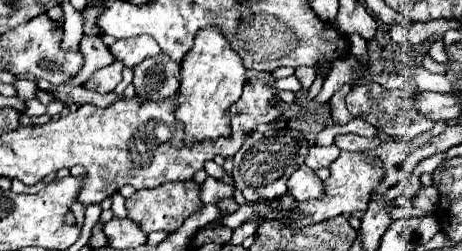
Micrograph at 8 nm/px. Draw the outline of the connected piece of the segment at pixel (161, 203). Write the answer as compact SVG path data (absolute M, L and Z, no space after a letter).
M187 180L187 182L167 182L167 184L161 184L157 188L137 190L131 198L125 200L125 204L127 204L129 218L135 220L145 234L149 234L149 232L173 234L173 232L177 232L183 226L187 216L193 216L193 214L197 214L203 208L201 184L197 184L193 180Z

